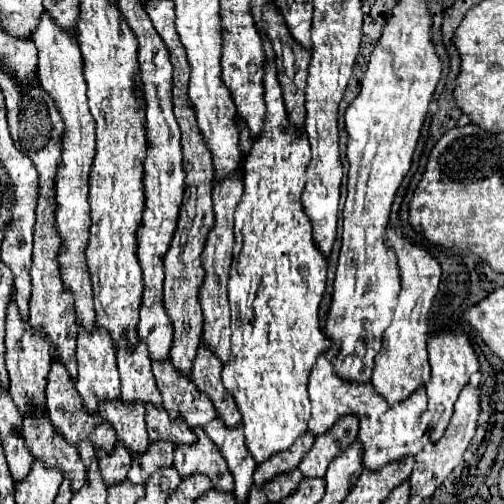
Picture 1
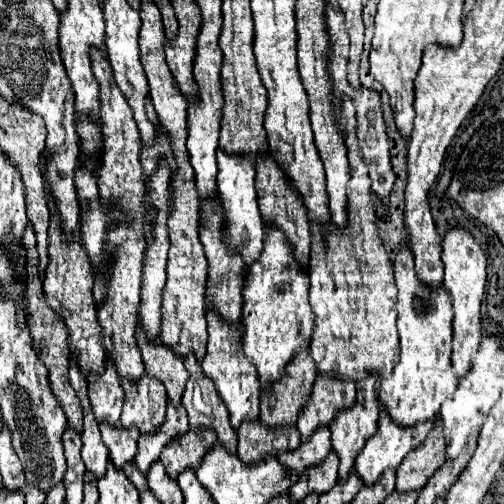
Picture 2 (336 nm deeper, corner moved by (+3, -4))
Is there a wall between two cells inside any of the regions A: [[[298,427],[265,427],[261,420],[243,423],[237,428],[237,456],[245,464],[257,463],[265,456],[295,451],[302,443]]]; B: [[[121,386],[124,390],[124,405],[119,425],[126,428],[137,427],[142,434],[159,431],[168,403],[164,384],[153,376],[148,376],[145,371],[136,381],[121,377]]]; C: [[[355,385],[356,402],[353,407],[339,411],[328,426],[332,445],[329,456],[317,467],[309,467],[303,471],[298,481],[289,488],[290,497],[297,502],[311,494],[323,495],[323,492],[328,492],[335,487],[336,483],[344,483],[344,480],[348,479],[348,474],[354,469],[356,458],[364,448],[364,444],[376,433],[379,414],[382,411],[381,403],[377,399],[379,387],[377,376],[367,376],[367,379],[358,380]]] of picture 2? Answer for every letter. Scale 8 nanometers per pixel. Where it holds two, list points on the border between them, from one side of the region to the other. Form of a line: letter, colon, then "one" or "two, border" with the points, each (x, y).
A: one
B: one
C: two, border (332, 448), (332, 451), (339, 460), (336, 473), (336, 478), (339, 482)

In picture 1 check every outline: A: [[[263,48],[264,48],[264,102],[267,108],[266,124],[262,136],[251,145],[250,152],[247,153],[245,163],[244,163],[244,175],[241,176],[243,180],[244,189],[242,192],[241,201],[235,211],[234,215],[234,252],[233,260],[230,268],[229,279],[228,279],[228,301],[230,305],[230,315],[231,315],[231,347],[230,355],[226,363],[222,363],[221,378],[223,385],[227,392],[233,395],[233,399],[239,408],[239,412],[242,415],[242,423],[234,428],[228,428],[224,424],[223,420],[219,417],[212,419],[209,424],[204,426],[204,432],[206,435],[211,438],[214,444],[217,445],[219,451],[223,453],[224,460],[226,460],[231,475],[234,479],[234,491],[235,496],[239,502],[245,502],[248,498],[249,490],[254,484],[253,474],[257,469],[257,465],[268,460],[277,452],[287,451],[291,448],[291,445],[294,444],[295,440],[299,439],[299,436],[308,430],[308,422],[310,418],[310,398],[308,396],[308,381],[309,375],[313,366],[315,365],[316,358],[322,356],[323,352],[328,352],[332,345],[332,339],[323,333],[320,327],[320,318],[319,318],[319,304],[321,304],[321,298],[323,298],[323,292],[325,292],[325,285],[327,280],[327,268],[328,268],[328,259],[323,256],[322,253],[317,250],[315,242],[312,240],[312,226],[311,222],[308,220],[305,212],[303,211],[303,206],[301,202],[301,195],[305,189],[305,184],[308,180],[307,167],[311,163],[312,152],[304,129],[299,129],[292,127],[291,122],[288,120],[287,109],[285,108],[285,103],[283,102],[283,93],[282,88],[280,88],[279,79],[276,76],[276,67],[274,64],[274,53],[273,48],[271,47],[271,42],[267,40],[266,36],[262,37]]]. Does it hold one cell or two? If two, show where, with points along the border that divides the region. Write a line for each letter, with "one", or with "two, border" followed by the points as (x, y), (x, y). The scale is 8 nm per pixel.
A: two, border (242, 423), (244, 443), (257, 464)

